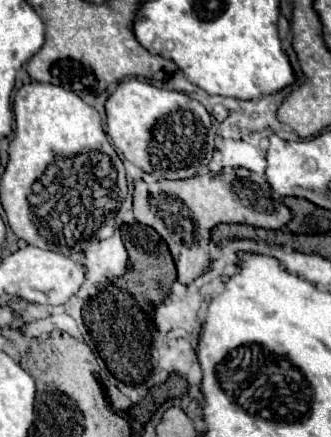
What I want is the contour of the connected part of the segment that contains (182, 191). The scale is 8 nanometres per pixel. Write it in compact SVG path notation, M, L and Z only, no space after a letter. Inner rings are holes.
M245 168L223 170L221 174L201 174L187 180L161 180L149 186L143 180L133 182L133 214L141 224L155 228L167 242L175 260L179 282L189 284L207 268L211 256L207 250L209 232L219 222L241 222L277 230L291 220L289 208L273 202L263 186L253 180Z

